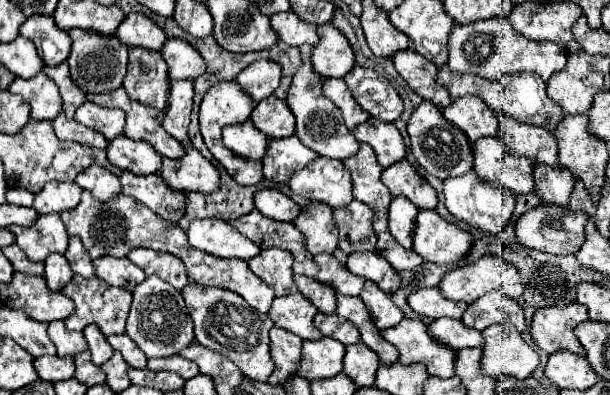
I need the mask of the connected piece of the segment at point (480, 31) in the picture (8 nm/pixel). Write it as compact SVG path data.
M494 16L478 20L472 24L454 24L448 38L448 68L460 74L478 74L488 80L500 80L502 74L514 72L534 72L546 82L554 72L560 72L566 66L566 52L552 42L536 42L518 34L510 18Z

